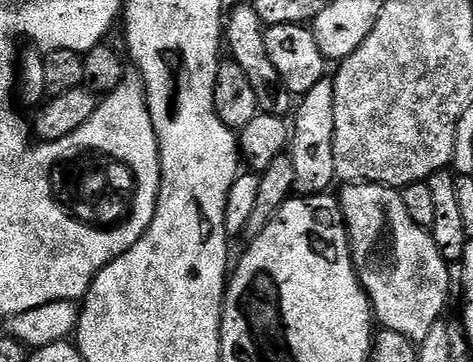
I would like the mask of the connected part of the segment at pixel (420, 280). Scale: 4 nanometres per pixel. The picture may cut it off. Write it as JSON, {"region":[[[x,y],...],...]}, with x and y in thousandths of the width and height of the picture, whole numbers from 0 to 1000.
{"region":[[[729,506],[715,530],[719,577],[727,594],[727,619],[736,627],[736,666],[744,682],[744,721],[753,738],[753,762],[776,807],[786,837],[793,892],[805,909],[822,906],[850,934],[867,934],[886,953],[892,934],[918,903],[918,890],[941,870],[939,848],[947,840],[947,804],[960,796],[960,762],[947,754],[949,721],[926,702],[911,638],[875,613],[858,591],[844,528],[820,519],[814,508],[740,508]]]}

